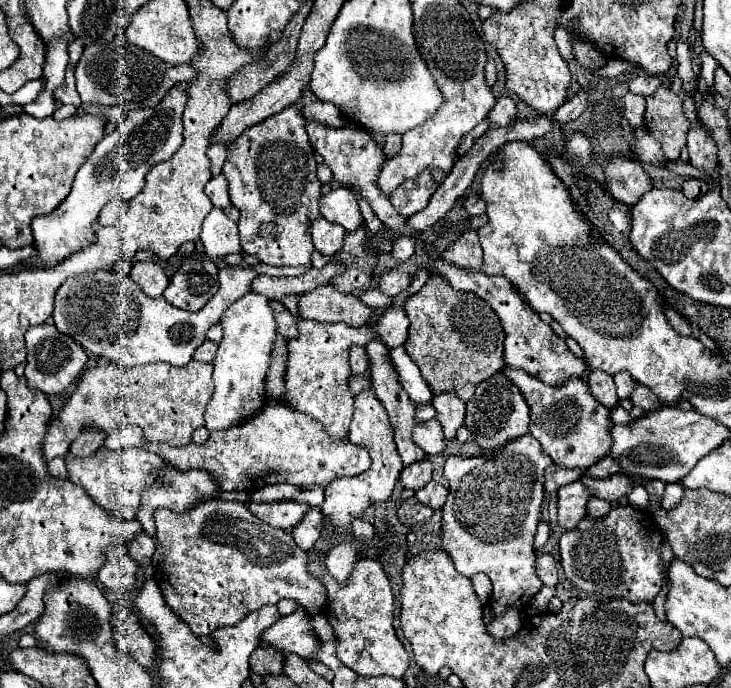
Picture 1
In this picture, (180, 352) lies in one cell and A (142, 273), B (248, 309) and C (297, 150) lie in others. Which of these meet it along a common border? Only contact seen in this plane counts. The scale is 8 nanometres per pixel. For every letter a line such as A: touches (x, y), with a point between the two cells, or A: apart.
A: touches (141, 289)
B: touches (232, 303)
C: touches (284, 266)

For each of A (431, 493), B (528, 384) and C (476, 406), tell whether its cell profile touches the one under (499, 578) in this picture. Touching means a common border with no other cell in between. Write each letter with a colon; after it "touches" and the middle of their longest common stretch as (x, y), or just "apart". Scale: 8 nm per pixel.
A: touches (446, 499)
B: touches (541, 446)
C: touches (511, 441)

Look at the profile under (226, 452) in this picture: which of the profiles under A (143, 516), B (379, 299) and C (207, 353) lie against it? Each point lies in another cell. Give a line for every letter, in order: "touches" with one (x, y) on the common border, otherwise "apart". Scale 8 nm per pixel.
A: touches (196, 469)
B: apart
C: apart

